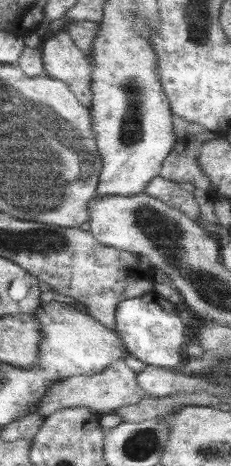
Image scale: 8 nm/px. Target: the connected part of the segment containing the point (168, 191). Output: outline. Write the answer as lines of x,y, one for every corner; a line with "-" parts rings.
159,175
148,182
145,193
161,200
169,207
178,209
189,216
190,219
198,219
200,215
199,205
189,187
164,179

